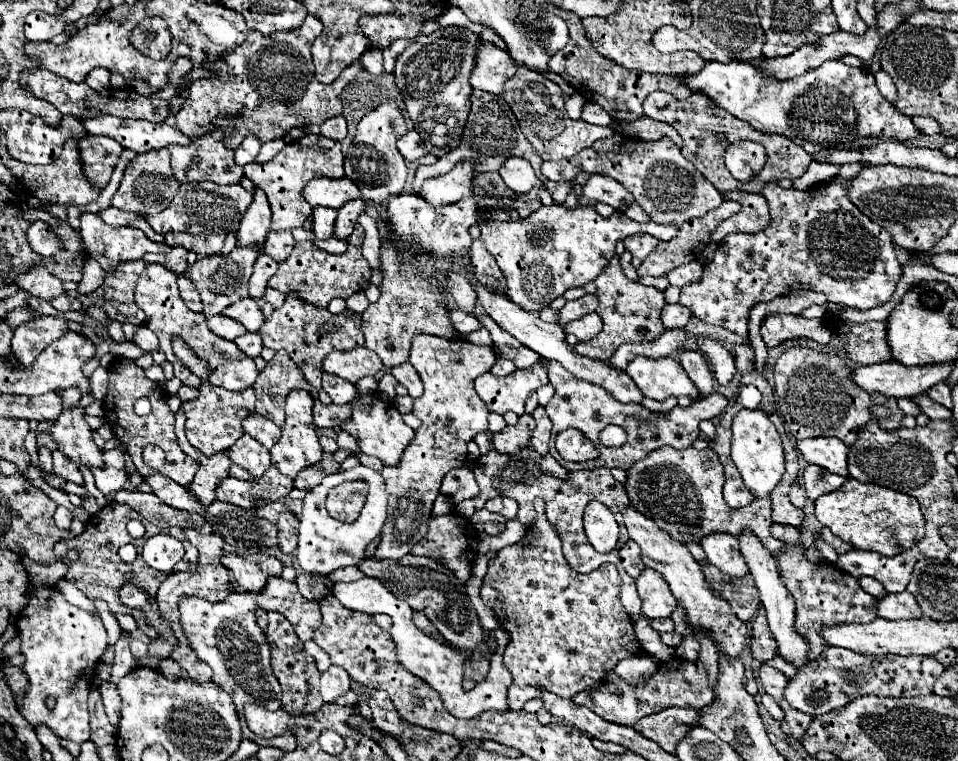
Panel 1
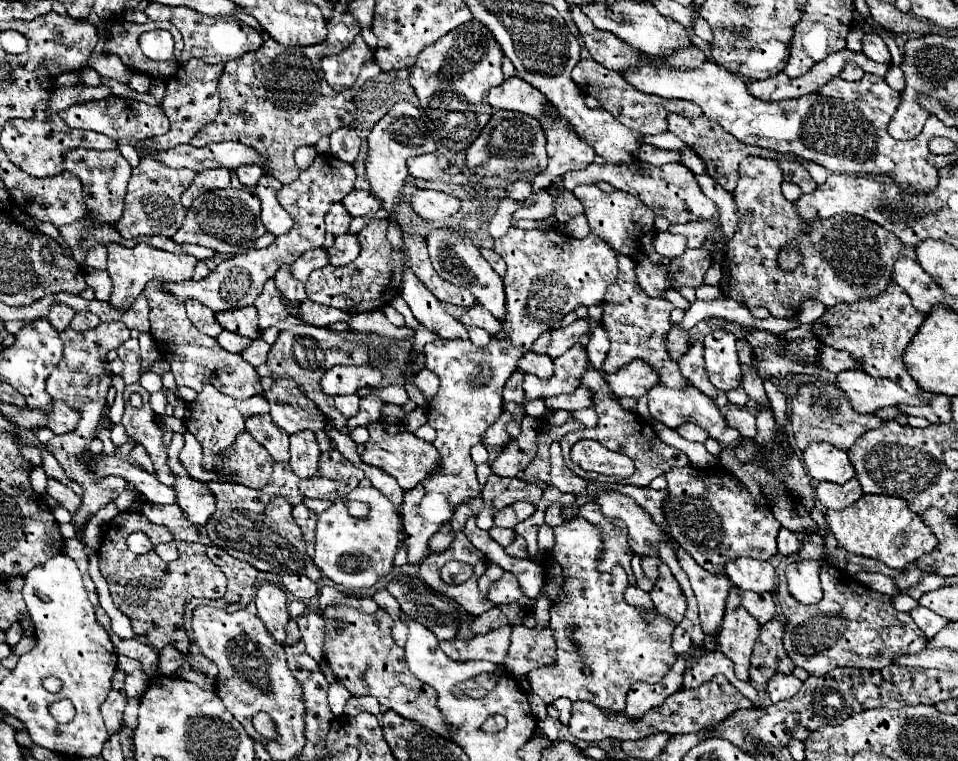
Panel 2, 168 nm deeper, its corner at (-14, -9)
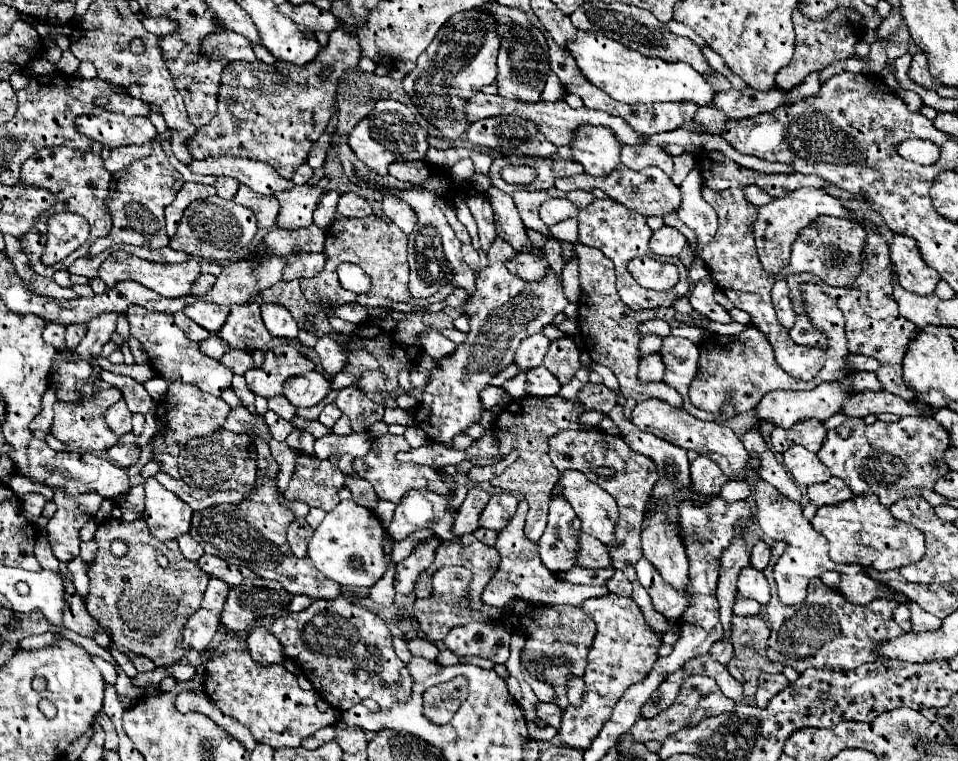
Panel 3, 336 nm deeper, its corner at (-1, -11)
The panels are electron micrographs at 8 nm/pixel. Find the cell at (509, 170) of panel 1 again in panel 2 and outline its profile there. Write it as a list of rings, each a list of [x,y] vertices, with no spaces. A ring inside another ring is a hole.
[[[514,181],[510,187],[506,187],[508,197],[514,201],[526,201],[532,195],[532,185],[528,181]]]

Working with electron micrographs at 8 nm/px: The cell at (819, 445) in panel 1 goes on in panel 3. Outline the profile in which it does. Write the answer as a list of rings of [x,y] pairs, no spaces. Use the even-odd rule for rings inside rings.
[[[791,445],[783,453],[783,465],[799,485],[823,483],[831,477],[829,469],[821,463],[821,459],[815,453],[807,451],[805,447],[799,447],[799,445]]]

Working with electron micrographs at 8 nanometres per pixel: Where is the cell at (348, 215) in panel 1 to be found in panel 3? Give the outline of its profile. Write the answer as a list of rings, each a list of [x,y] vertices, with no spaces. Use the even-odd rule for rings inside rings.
[[[299,253],[287,261],[287,267],[283,271],[283,281],[291,279],[303,279],[303,277],[315,277],[319,271],[323,271],[327,261],[327,253]]]

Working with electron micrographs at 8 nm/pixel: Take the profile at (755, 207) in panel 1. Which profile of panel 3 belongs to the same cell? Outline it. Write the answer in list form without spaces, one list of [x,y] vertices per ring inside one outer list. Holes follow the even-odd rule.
[[[623,145],[621,149],[621,163],[629,169],[645,169],[645,167],[659,167],[663,169],[669,177],[673,175],[673,157],[665,153],[661,147],[651,147],[651,145],[639,145],[639,147],[627,147]]]

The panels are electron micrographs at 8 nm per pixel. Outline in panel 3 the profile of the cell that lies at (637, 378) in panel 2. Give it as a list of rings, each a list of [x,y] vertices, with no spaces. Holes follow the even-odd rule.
[[[587,383],[579,393],[581,407],[573,407],[569,401],[565,401],[561,397],[531,397],[531,395],[527,395],[523,399],[511,401],[507,407],[503,407],[503,413],[495,419],[493,435],[499,439],[499,447],[517,449],[519,459],[509,469],[505,469],[505,473],[495,477],[491,483],[493,483],[493,487],[501,487],[511,493],[519,493],[527,499],[531,509],[529,509],[527,523],[525,523],[525,535],[533,543],[537,543],[539,537],[543,535],[543,529],[547,525],[549,495],[551,495],[551,489],[555,487],[557,479],[560,478],[559,471],[548,455],[549,437],[553,437],[557,431],[563,431],[563,429],[585,429],[577,423],[579,413],[589,411],[589,409],[607,413],[617,405],[617,399],[619,399],[617,391],[613,391],[605,385]]]

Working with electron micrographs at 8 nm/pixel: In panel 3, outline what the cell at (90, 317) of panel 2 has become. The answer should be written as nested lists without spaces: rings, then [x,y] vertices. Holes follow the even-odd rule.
[[[71,323],[71,327],[67,327],[67,347],[75,349],[81,343],[81,339],[85,337],[85,331],[87,329],[83,323]]]

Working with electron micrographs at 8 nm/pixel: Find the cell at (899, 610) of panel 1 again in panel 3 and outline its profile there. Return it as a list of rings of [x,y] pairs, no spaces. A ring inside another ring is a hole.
[[[909,603],[911,611],[911,631],[933,631],[941,625],[941,619],[923,611],[917,603]]]

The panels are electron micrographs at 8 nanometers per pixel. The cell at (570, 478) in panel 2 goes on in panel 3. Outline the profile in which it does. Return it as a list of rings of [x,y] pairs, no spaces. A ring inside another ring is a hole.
[[[551,493],[549,521],[547,521],[545,533],[539,539],[541,561],[551,573],[561,573],[575,565],[577,537],[571,527],[573,519],[575,519],[575,511],[571,503]]]

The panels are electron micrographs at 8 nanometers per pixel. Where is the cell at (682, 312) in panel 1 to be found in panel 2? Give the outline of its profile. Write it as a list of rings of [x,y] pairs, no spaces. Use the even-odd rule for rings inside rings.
[[[676,325],[670,329],[670,333],[666,337],[666,351],[672,361],[678,361],[688,351],[688,339],[690,339],[688,331],[684,331]]]

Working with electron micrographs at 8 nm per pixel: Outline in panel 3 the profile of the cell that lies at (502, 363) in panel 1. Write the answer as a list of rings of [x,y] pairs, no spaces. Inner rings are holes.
[[[489,385],[489,387],[481,393],[481,401],[483,401],[483,407],[485,407],[485,409],[491,409],[491,407],[499,405],[501,401],[503,401],[503,403],[509,403],[511,397],[507,395],[507,391],[503,391],[503,387]]]

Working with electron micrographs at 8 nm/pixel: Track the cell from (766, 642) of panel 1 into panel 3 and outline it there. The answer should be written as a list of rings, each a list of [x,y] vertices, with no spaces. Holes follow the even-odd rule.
[[[733,617],[733,645],[735,657],[727,665],[729,673],[743,685],[745,697],[753,697],[757,691],[757,679],[761,673],[781,673],[783,665],[767,659],[765,643],[769,639],[769,627],[761,617]]]

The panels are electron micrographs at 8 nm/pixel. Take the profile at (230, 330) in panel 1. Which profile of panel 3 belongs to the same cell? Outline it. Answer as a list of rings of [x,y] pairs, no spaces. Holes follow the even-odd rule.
[[[211,335],[211,337],[207,337],[203,343],[199,343],[199,349],[201,349],[205,355],[213,357],[213,359],[221,359],[221,357],[229,351],[227,343],[223,343],[223,339],[219,339],[217,335]]]

